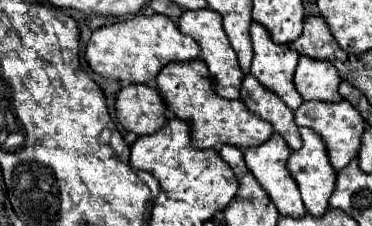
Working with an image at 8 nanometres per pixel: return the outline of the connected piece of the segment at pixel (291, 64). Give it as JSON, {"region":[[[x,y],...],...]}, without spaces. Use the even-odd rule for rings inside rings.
{"region":[[[261,23],[251,25],[251,41],[255,49],[251,75],[261,85],[277,93],[287,107],[297,109],[303,103],[303,97],[293,85],[293,73],[299,61],[299,53],[287,45],[273,43],[269,31]]]}

